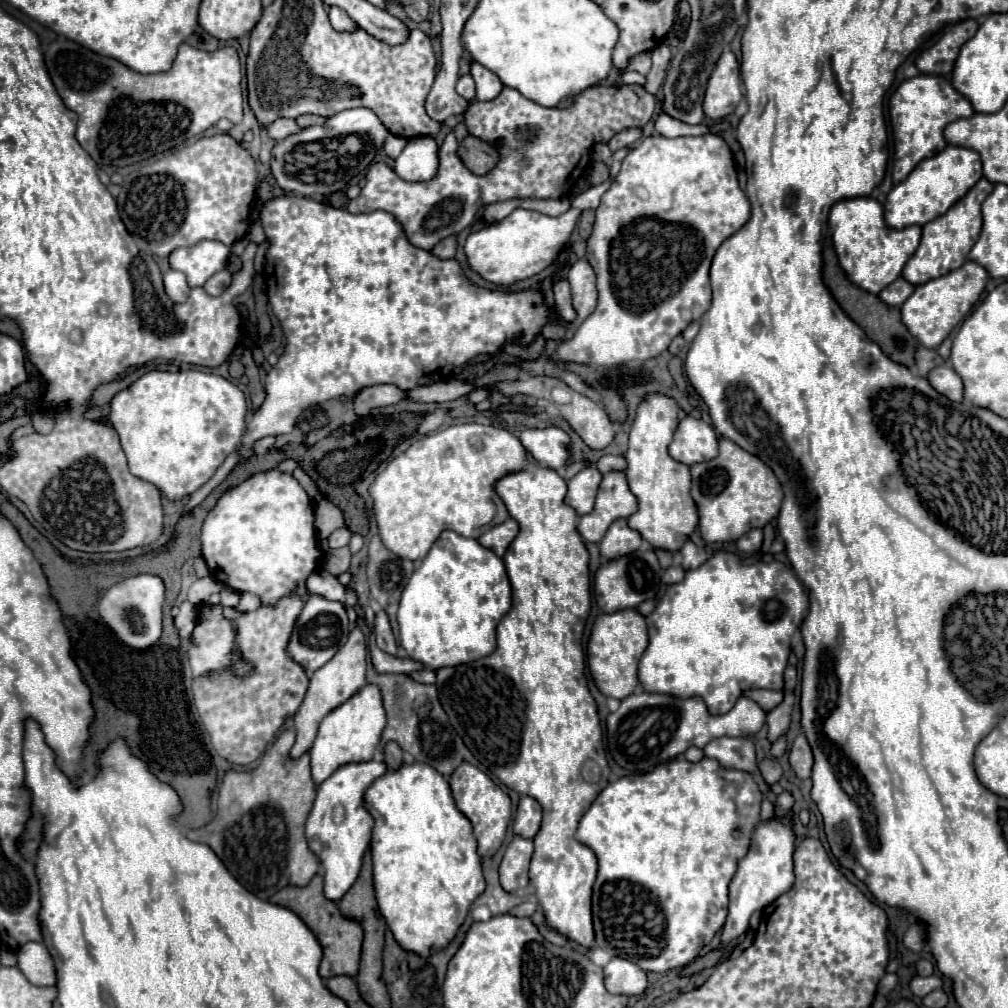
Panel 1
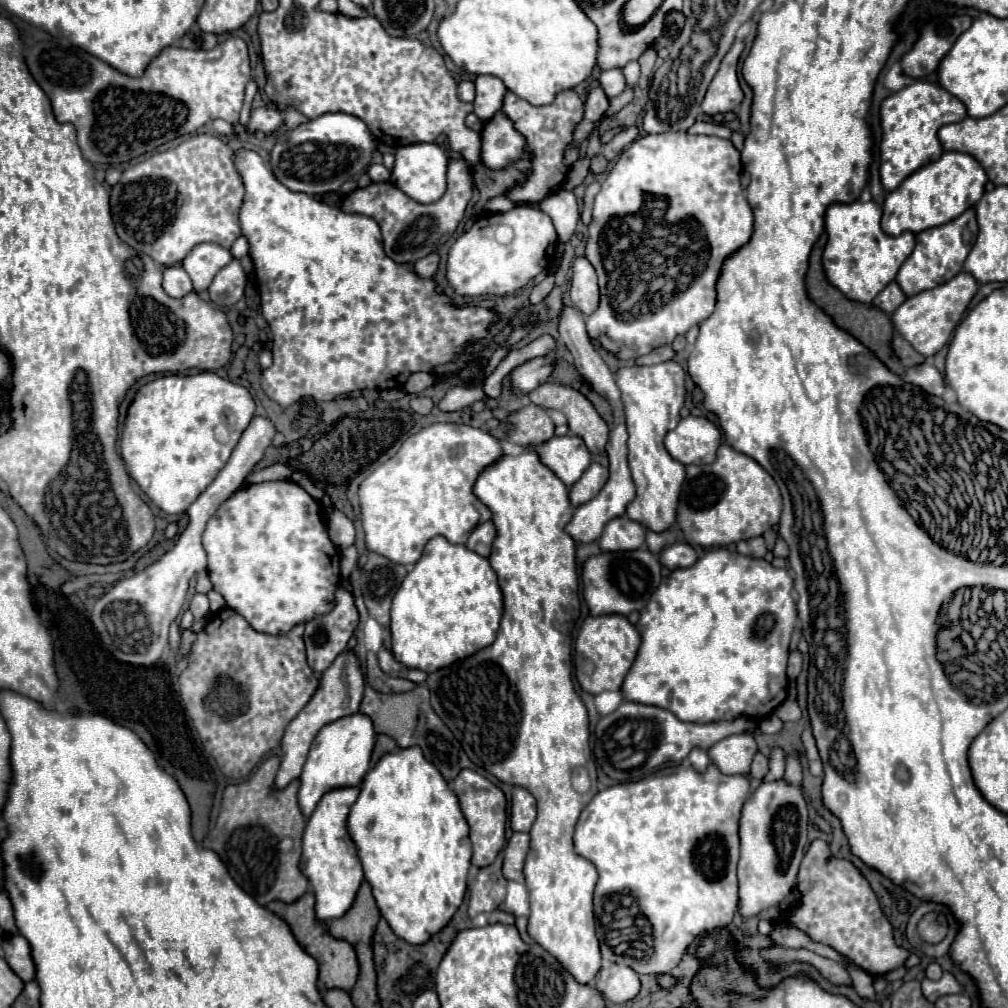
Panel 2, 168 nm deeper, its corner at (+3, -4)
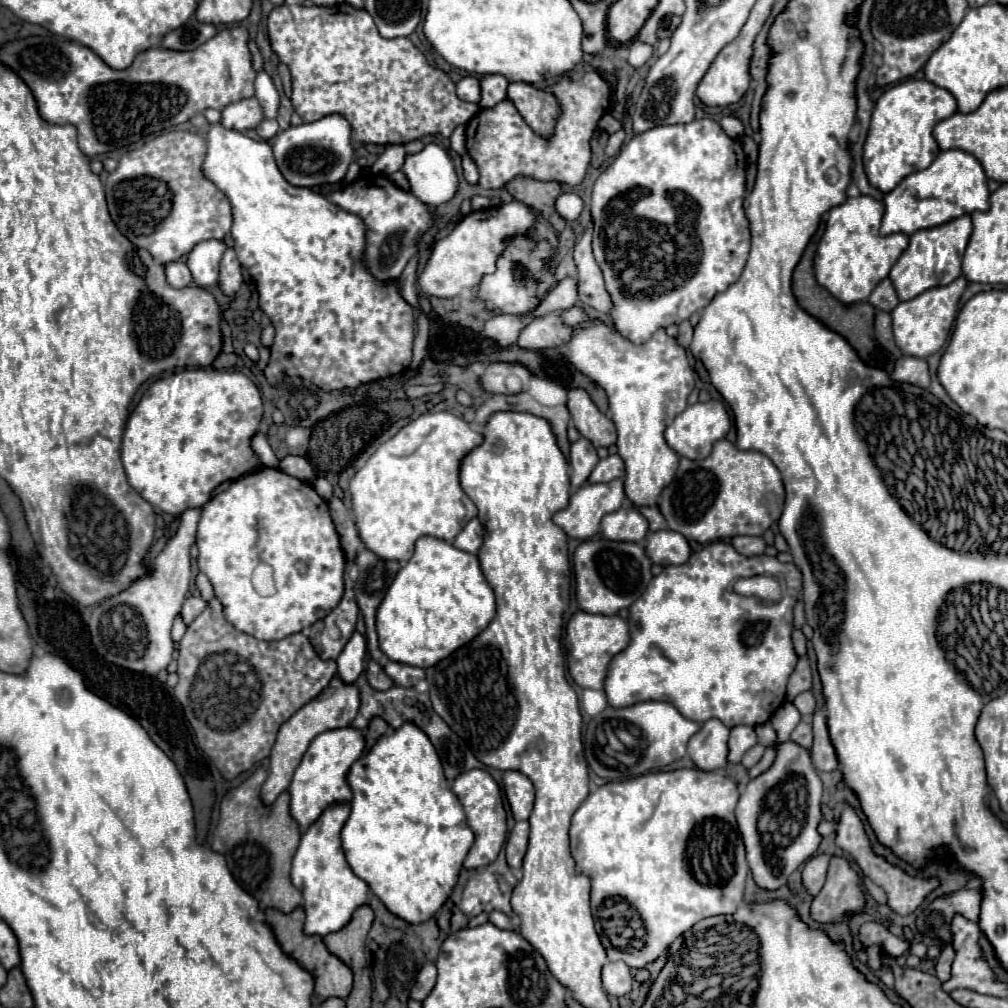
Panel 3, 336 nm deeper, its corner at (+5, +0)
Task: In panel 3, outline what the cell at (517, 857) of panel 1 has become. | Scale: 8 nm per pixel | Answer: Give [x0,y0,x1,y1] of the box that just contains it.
[506,822,528,868]

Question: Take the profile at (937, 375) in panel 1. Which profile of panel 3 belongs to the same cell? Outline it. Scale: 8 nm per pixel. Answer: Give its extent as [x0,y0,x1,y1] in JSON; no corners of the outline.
[892,356,930,388]

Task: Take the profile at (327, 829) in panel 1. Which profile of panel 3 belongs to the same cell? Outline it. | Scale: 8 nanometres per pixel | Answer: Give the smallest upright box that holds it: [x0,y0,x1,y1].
[292,802,368,936]

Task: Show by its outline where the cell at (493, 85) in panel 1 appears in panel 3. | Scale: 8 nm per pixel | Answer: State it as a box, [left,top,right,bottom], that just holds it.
[478,74,508,110]

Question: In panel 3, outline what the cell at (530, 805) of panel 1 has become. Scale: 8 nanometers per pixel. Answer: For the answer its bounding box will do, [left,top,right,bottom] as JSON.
[504,772,534,822]

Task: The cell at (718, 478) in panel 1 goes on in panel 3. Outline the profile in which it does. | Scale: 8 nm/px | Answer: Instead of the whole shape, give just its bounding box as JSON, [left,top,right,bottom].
[658,440,784,544]

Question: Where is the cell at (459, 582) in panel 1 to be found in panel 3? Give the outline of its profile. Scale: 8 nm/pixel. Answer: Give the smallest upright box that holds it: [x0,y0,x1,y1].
[376,536,496,668]

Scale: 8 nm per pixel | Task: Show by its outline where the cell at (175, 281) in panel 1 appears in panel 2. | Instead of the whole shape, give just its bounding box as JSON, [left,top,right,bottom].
[162,266,192,298]

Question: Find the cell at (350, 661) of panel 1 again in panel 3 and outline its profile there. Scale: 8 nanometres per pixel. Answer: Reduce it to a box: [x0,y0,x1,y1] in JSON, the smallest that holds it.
[262,674,360,804]

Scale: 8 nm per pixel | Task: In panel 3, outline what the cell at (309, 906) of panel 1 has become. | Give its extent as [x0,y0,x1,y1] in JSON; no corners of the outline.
[264,906,352,1006]

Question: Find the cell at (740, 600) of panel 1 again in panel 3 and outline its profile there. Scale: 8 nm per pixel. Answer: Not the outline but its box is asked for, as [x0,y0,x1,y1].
[604,542,802,728]

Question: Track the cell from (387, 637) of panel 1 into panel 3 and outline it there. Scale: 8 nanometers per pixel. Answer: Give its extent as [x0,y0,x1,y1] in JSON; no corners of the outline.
[384,662,424,686]

